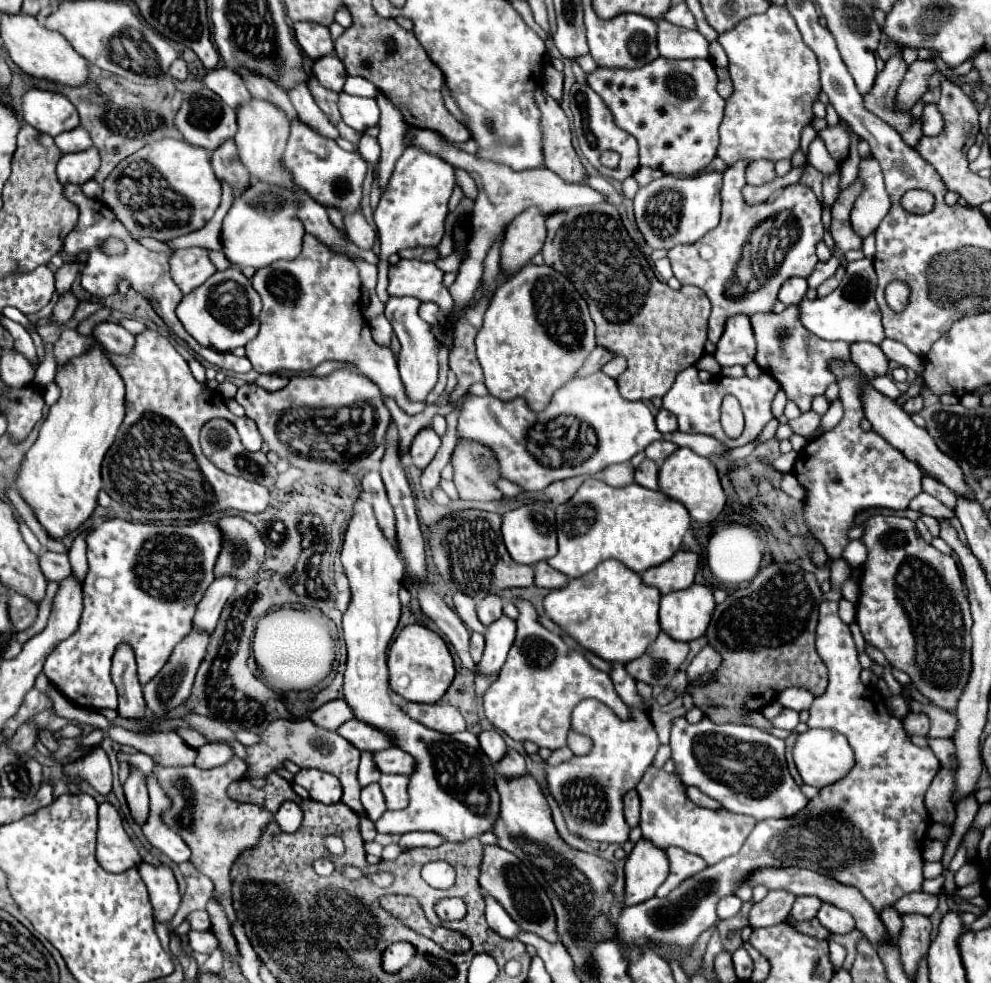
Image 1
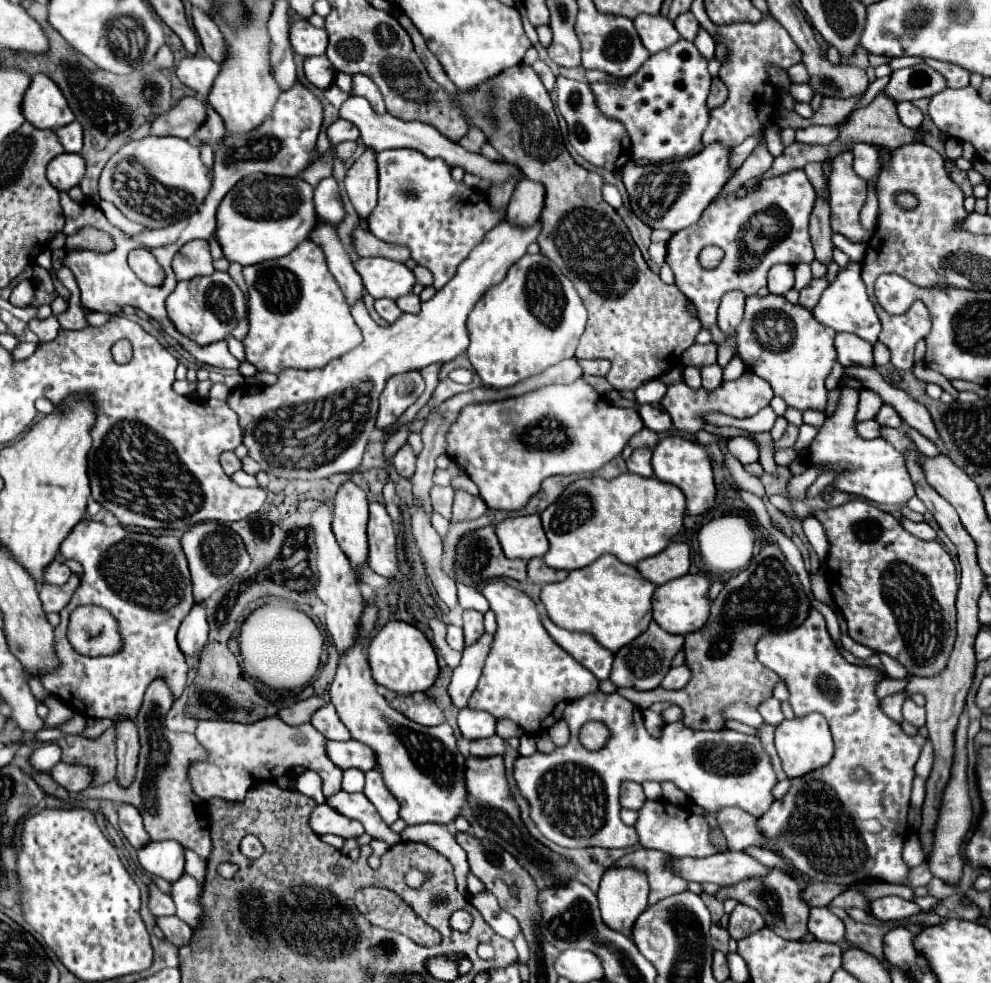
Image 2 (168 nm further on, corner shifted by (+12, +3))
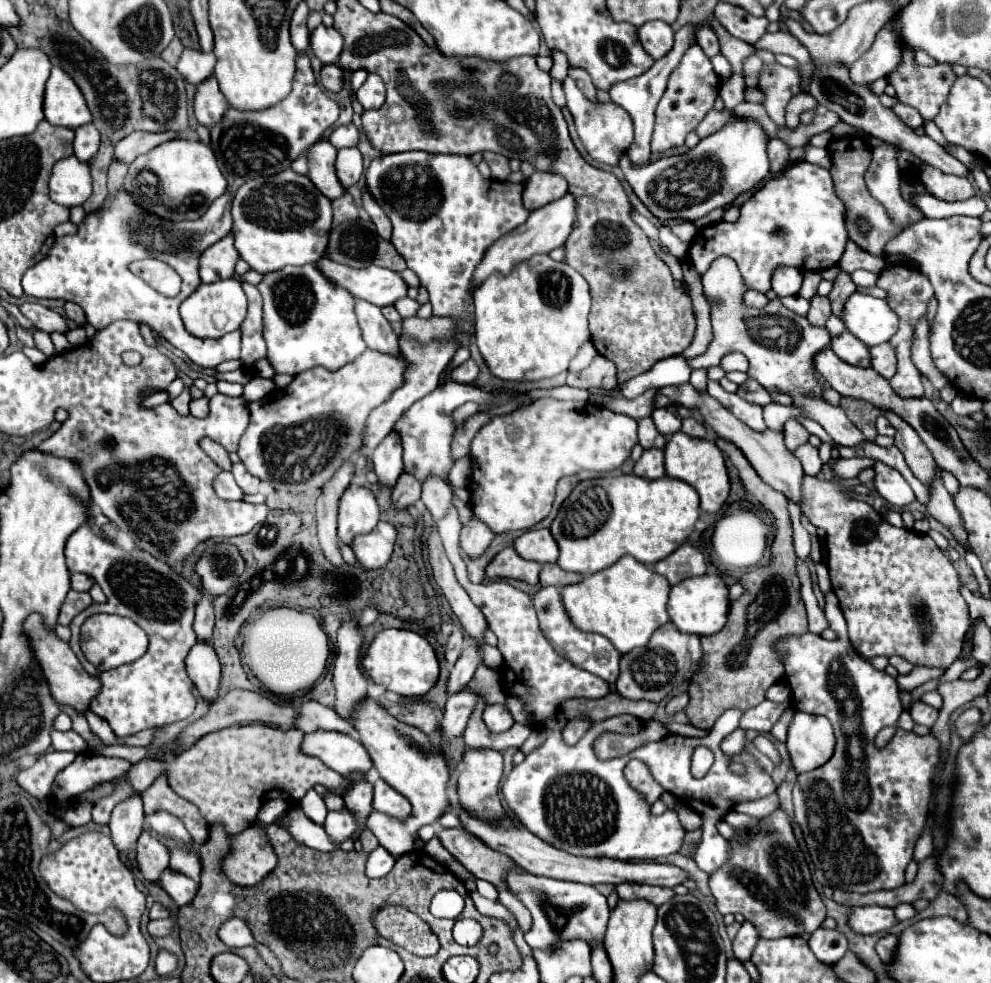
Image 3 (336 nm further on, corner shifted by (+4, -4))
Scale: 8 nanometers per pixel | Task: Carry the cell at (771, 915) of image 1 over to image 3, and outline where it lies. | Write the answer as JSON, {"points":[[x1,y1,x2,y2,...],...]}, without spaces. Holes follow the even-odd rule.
{"points":[[744,921,736,939,734,939,734,955,738,961,744,961,744,959,750,959,754,947,756,947,756,941,758,941,758,929,750,923,750,921]]}

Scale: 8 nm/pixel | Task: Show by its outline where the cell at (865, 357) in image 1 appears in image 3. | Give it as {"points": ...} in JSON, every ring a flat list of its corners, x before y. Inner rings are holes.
{"points":[[844,331,840,337,832,339,832,351,846,363,858,367,870,367,870,349,854,335]]}

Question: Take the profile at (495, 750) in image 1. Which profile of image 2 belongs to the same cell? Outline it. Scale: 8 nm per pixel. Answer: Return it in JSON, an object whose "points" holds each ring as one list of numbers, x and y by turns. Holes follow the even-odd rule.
{"points":[[460,710,458,714,458,728,466,740,488,738,496,734,496,720,494,716,480,712,480,710]]}

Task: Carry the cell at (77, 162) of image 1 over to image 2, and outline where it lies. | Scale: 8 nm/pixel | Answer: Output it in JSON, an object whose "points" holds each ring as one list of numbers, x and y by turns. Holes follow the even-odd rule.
{"points":[[64,152,56,156,46,170,46,178,58,192,68,192,70,188,78,186,84,176,84,158,80,154]]}

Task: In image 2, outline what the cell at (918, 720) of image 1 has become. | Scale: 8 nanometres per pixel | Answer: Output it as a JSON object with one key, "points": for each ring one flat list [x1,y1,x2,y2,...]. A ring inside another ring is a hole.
{"points":[[910,698,904,702,902,714,904,714,904,718,906,718,910,724,914,724,916,728,924,726,924,722,926,722,926,710,920,708,920,706,916,706]]}

